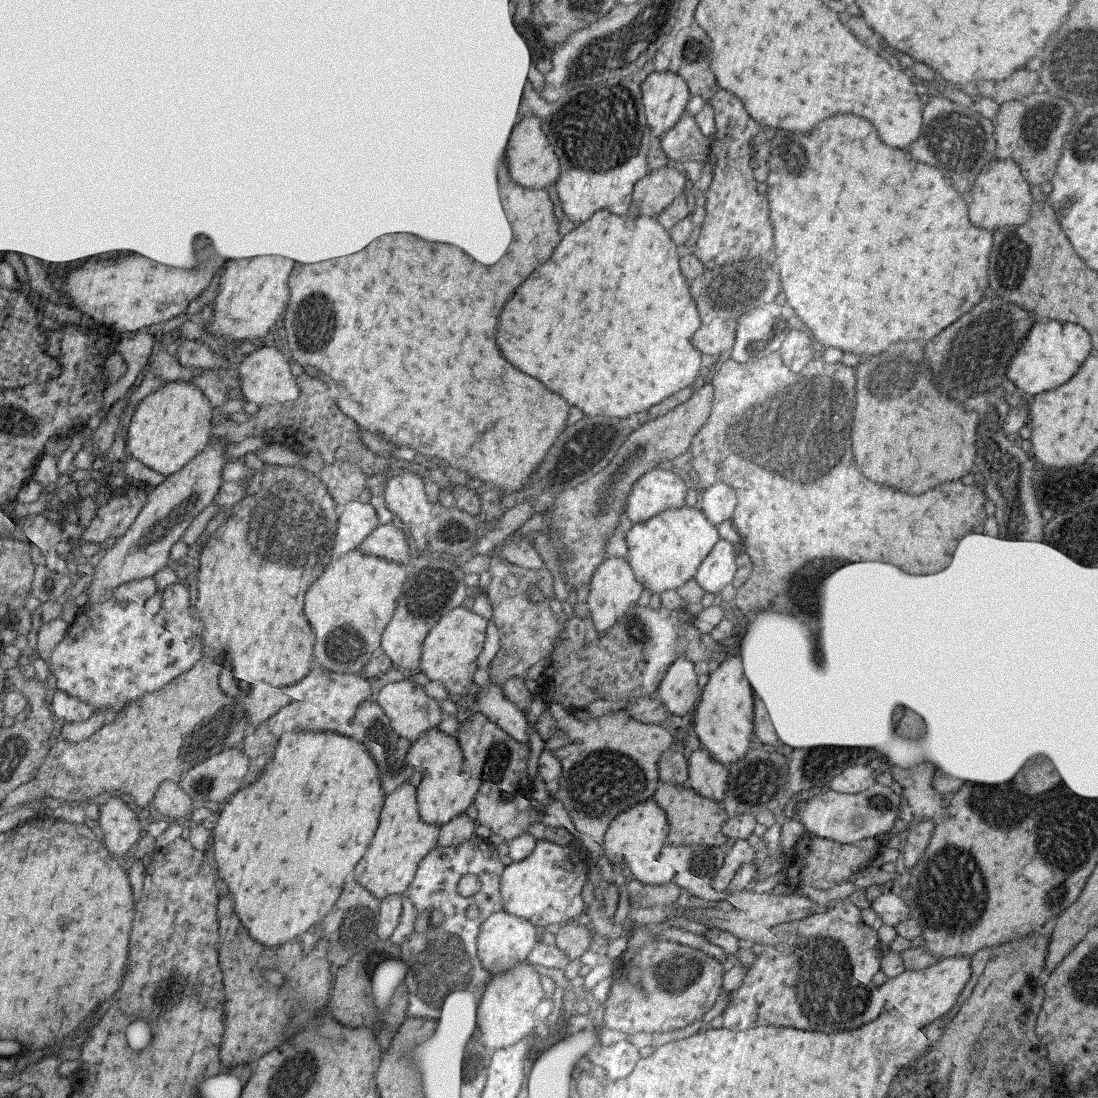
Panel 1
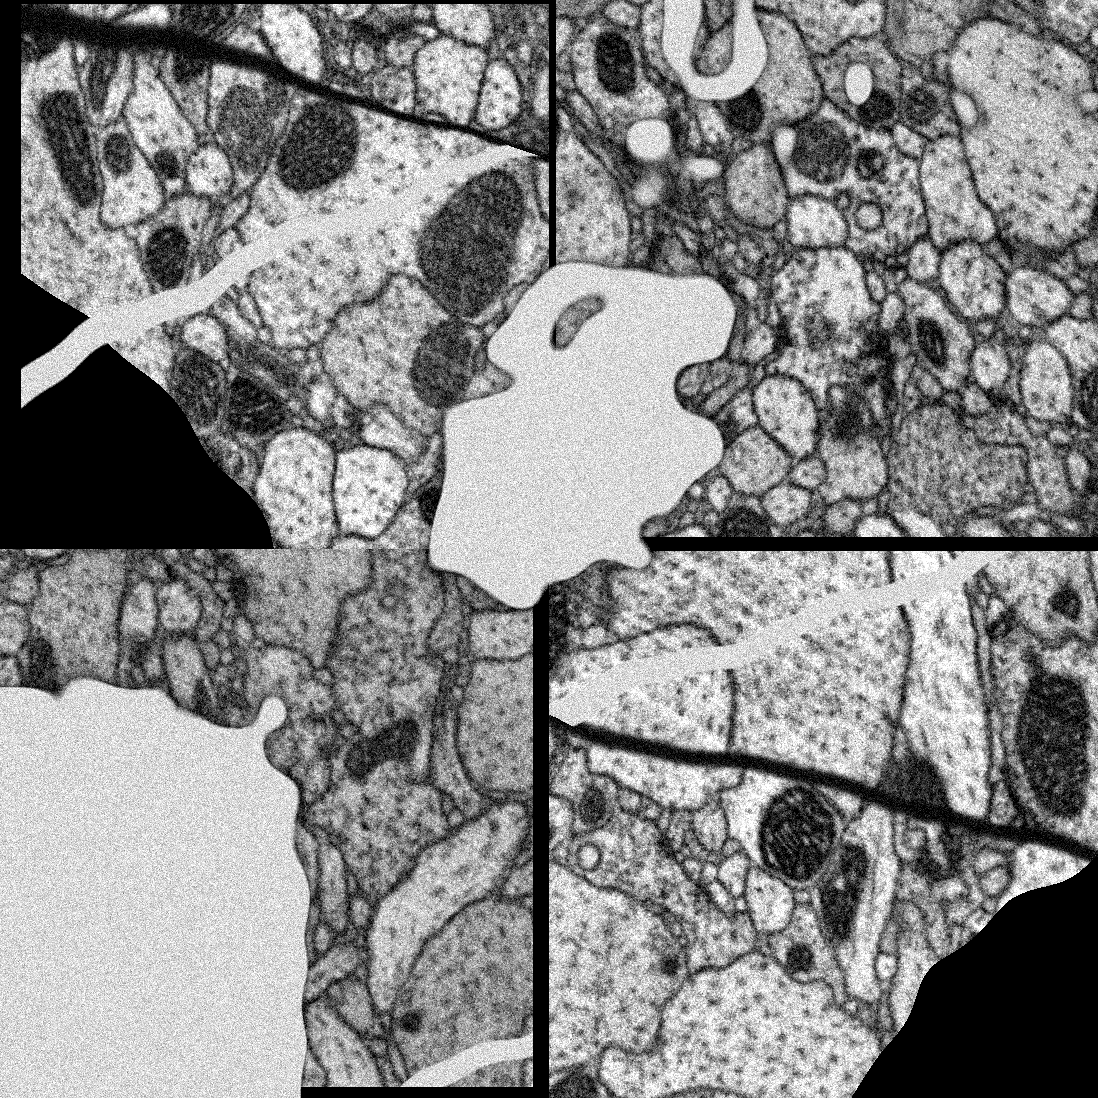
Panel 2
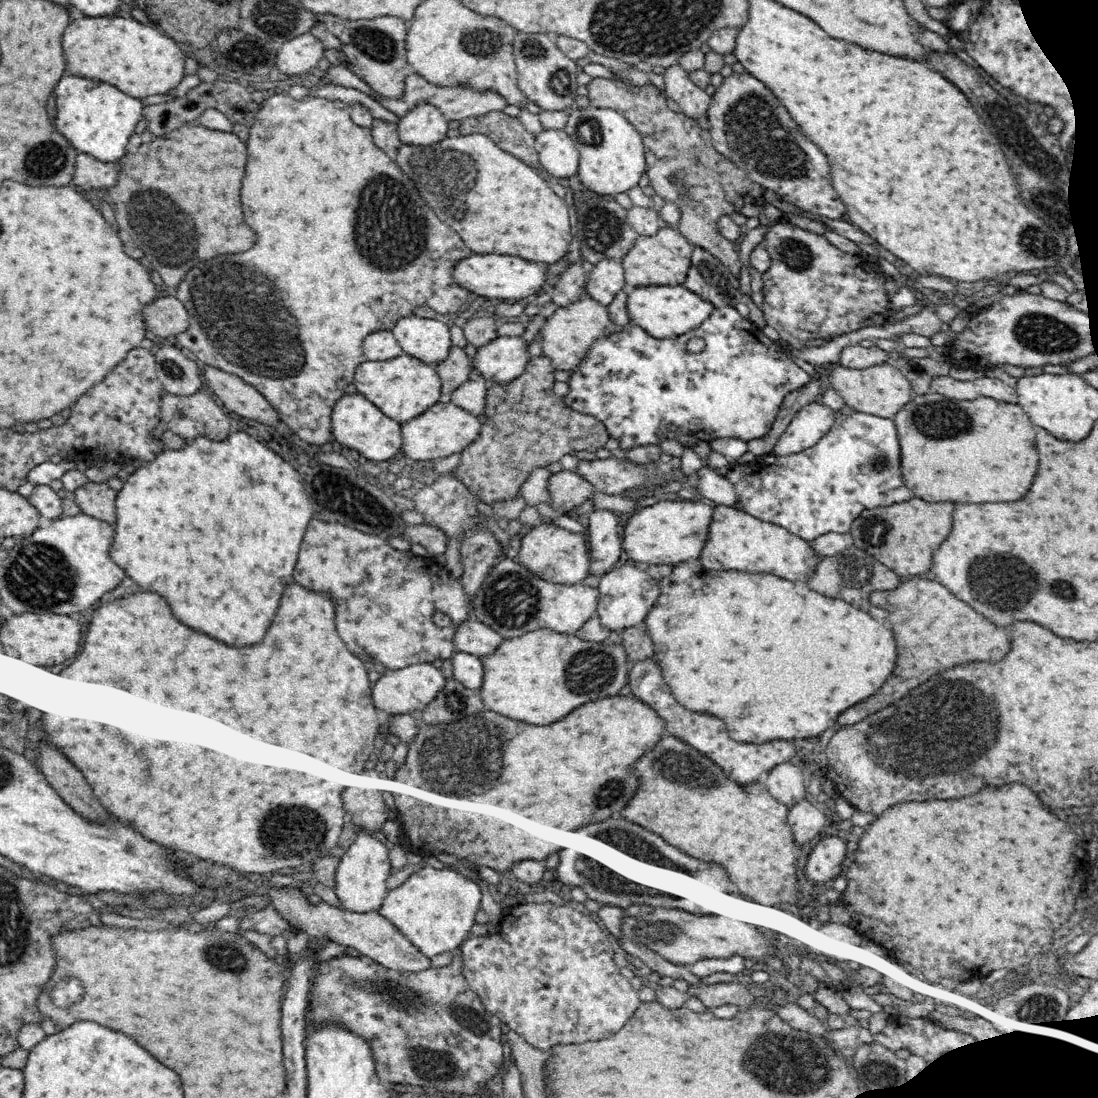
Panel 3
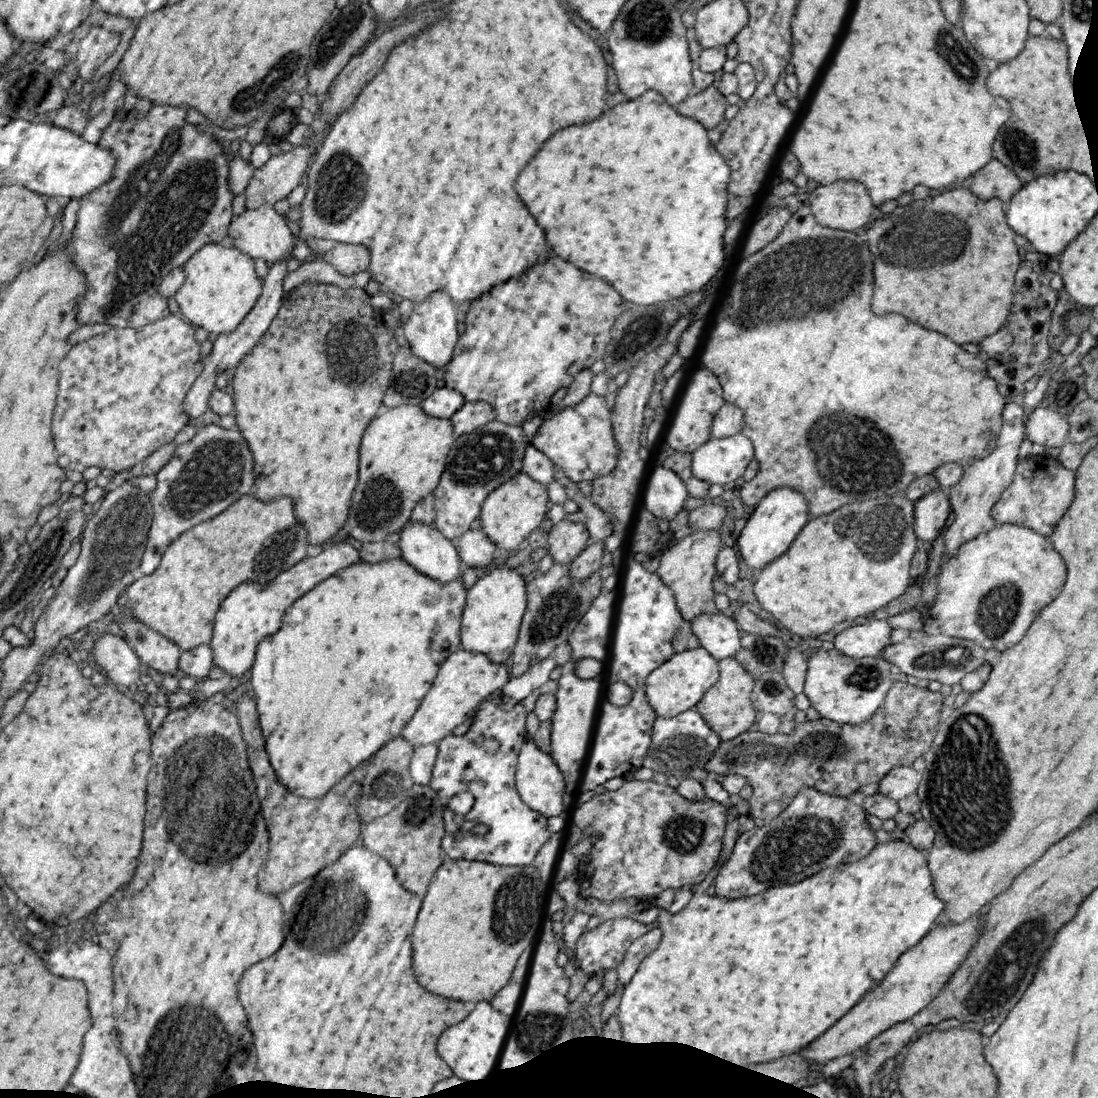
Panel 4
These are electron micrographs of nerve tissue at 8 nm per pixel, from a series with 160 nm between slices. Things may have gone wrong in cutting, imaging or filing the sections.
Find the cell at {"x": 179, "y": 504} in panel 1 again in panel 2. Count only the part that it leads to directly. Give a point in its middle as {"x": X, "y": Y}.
{"x": 188, "y": 679}

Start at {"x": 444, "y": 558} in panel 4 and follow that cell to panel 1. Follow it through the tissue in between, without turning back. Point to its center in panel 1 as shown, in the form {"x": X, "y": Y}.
{"x": 411, "y": 713}

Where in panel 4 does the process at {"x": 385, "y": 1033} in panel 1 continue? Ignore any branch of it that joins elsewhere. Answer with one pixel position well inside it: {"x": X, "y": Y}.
{"x": 410, "y": 837}

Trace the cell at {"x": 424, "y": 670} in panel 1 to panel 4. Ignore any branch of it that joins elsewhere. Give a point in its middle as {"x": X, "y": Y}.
{"x": 516, "y": 509}

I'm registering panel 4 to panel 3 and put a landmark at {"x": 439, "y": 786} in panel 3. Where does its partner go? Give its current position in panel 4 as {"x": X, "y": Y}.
{"x": 331, "y": 341}

